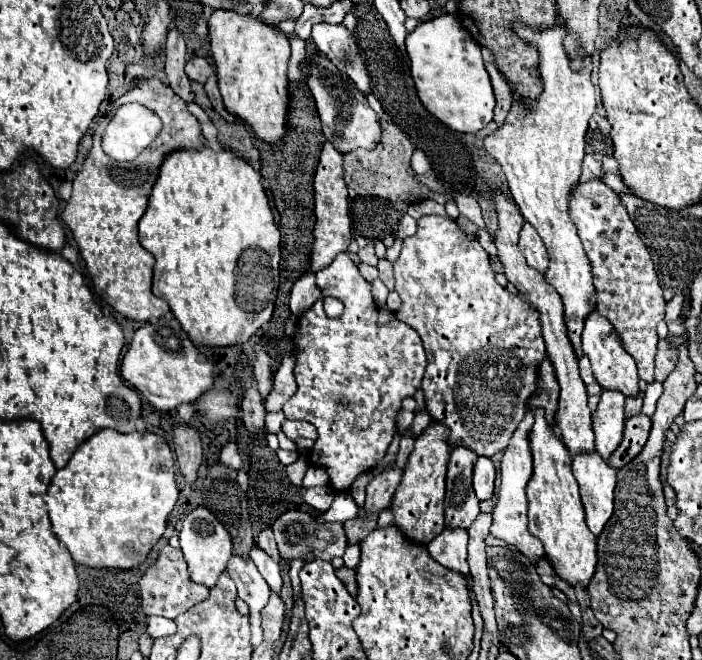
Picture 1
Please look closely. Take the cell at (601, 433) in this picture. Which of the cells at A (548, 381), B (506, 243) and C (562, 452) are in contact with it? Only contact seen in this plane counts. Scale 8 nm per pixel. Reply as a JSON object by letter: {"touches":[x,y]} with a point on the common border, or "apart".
{"A":"apart","B":{"touches":[593,432]},"C":"apart"}

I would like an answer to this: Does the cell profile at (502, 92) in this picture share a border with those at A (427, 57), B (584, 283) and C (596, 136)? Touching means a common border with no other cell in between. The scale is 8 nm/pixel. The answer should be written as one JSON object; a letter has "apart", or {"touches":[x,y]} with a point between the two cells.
{"A":{"touches":[490,81]},"B":{"touches":[509,110]},"C":"apart"}

